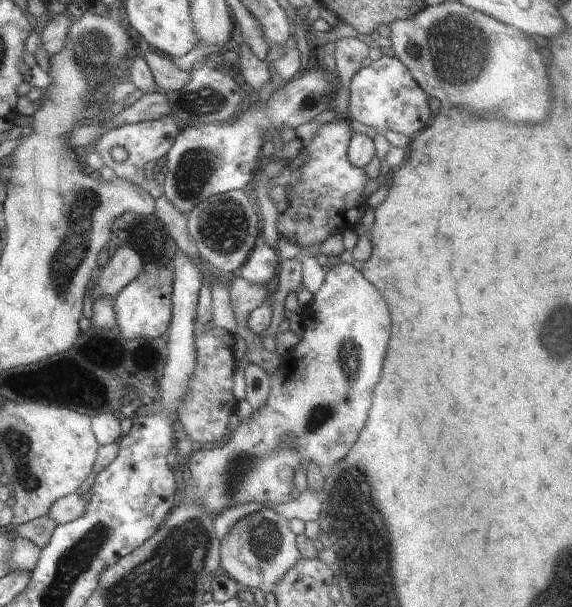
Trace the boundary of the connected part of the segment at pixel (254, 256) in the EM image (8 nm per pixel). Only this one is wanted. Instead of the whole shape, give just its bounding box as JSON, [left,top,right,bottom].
[236,234,281,286]

